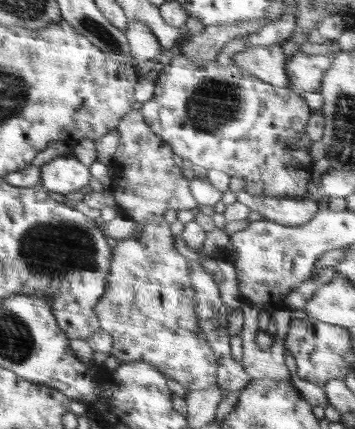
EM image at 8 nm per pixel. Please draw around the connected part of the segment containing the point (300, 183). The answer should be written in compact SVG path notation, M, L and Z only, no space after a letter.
M174 51L172 61L160 72L154 84L156 84L154 96L152 96L151 100L142 104L140 113L142 113L146 125L150 127L152 133L162 139L165 144L168 144L174 154L177 154L182 159L190 160L192 164L203 166L206 169L214 168L214 170L226 172L230 177L242 178L246 183L246 190L244 190L244 192L248 192L248 195L276 198L308 197L307 184L310 180L313 180L311 170L314 161L309 155L309 150L313 143L306 137L306 128L308 120L310 120L310 116L313 113L301 95L296 95L296 93L287 88L264 83L264 81L258 79L258 77L248 75L244 73L240 67L236 67L233 61L228 66L220 66L217 61L205 61L204 65L198 65L198 62L190 61L186 55L182 55L181 52L177 51Z

